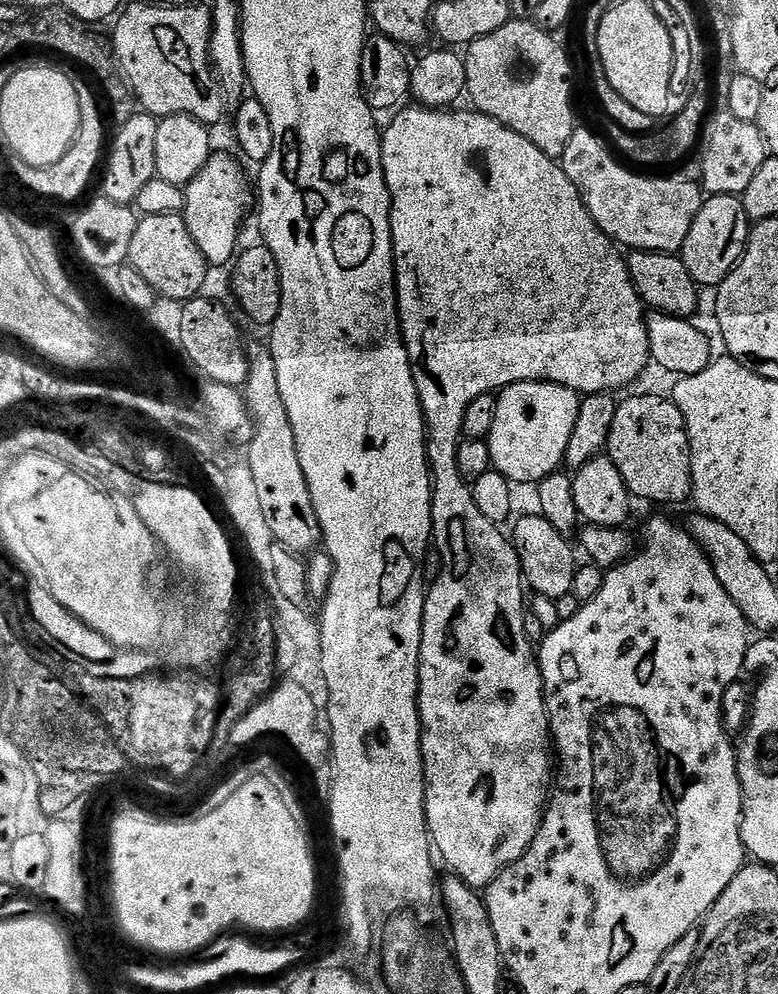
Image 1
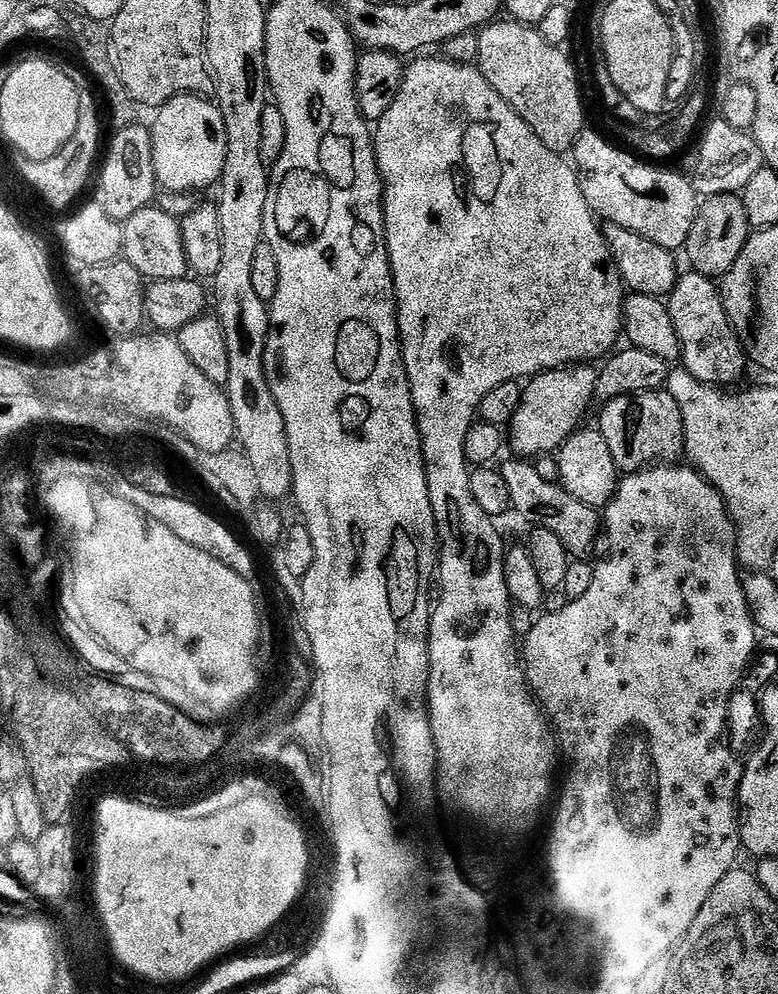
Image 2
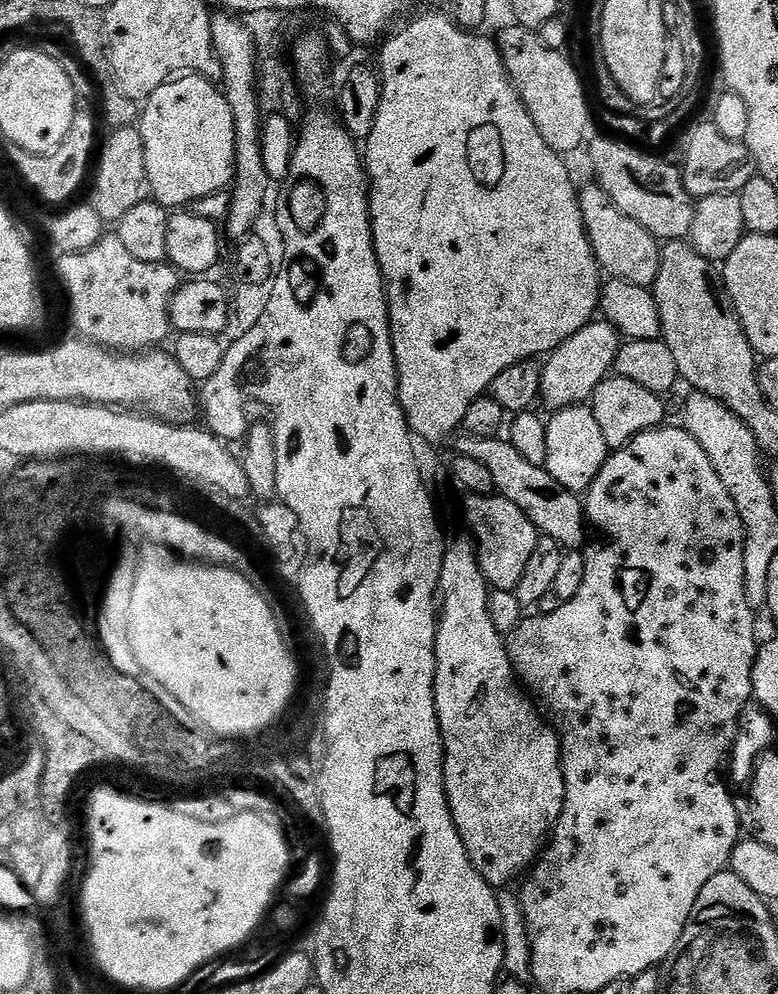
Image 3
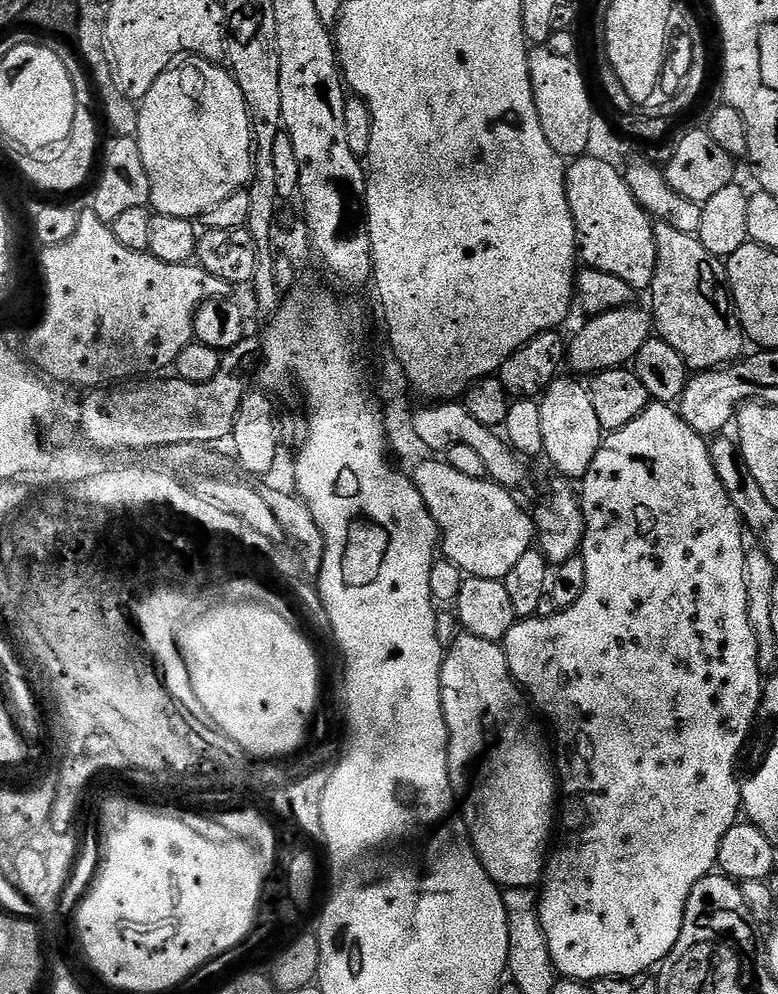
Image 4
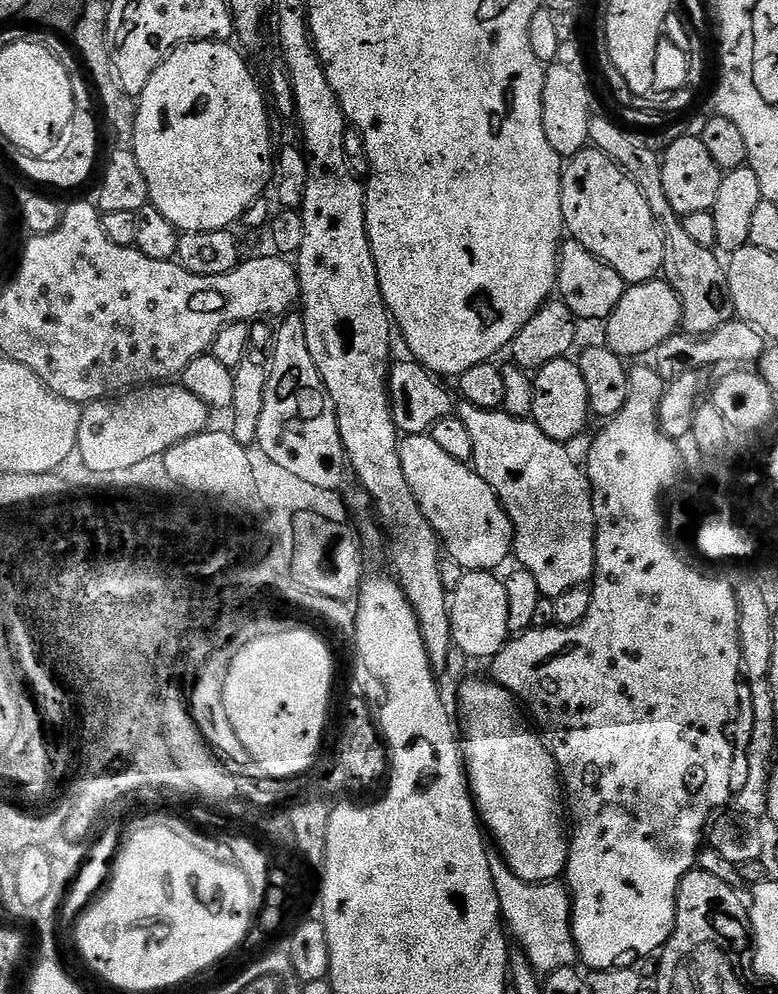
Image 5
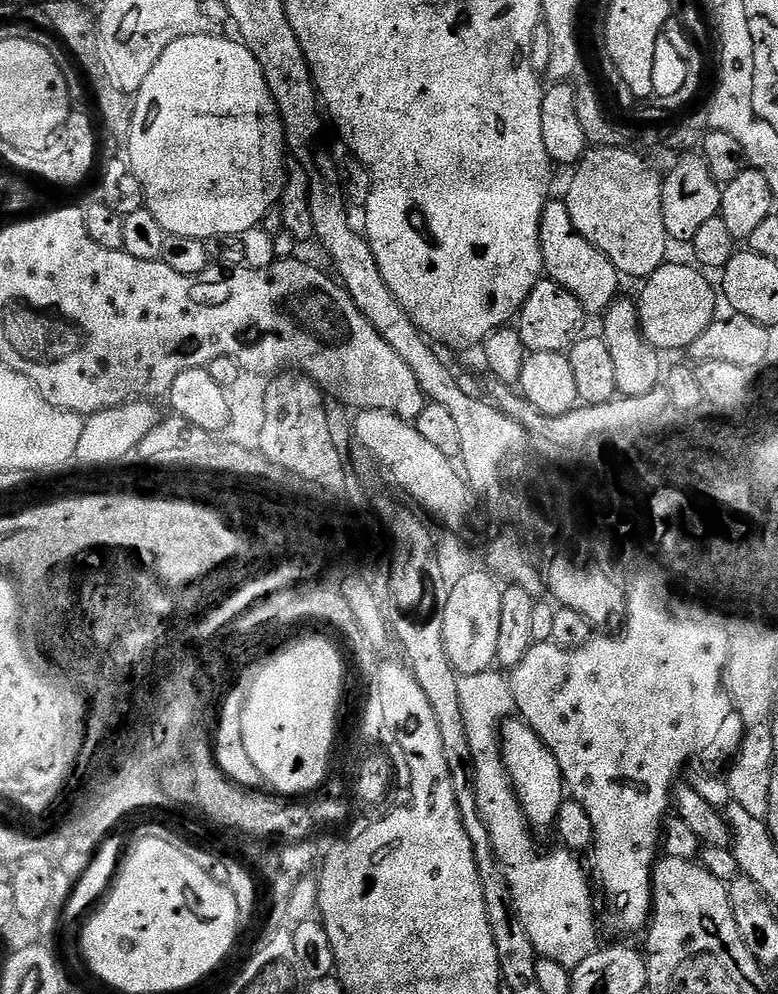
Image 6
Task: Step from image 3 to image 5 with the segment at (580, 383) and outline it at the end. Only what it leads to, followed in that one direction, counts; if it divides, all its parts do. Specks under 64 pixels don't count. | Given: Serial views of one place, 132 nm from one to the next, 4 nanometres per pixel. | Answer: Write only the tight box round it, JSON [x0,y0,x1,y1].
[604,278,682,358]

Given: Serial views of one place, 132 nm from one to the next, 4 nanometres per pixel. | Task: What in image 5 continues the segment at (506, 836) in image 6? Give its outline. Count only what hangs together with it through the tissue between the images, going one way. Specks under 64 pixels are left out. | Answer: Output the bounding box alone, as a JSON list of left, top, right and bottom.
[489,854,577,974]

